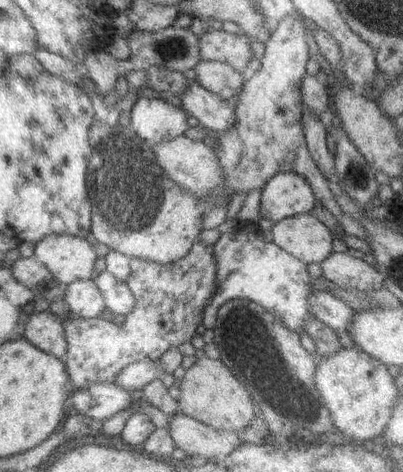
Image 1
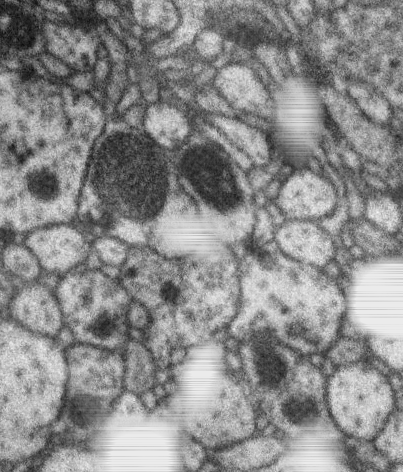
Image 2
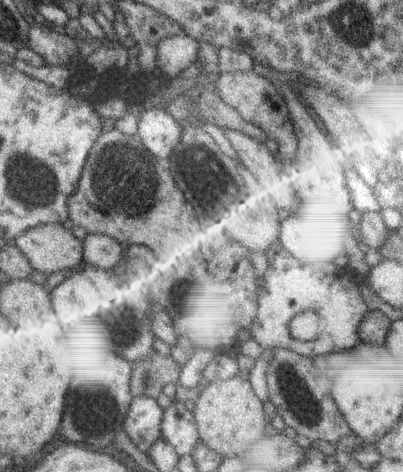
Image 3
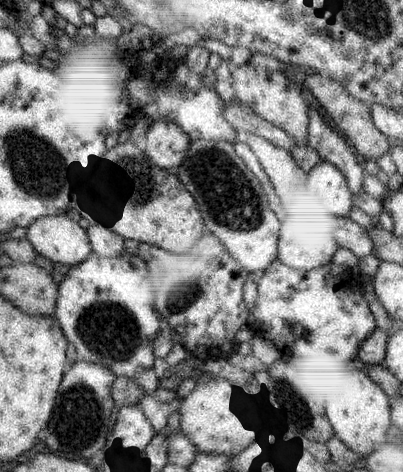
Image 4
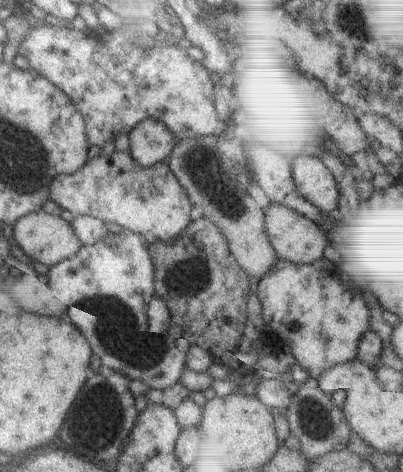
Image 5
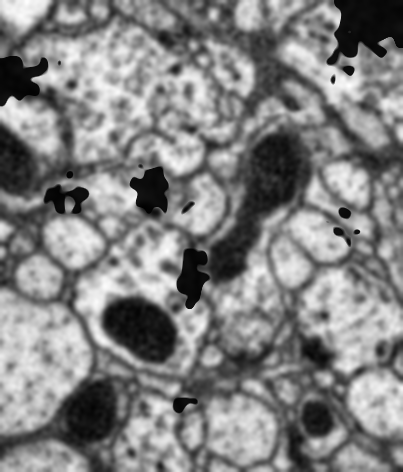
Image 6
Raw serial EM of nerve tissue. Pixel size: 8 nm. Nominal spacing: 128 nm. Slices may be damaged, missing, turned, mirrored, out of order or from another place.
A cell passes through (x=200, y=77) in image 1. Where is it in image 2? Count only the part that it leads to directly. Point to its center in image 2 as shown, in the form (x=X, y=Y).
(x=239, y=83)

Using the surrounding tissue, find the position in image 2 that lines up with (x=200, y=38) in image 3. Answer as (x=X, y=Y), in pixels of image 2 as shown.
(x=207, y=35)

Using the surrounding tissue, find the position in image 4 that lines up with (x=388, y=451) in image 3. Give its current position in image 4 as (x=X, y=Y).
(x=373, y=464)

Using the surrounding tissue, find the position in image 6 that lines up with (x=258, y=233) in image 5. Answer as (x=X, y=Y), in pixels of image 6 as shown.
(x=286, y=234)

